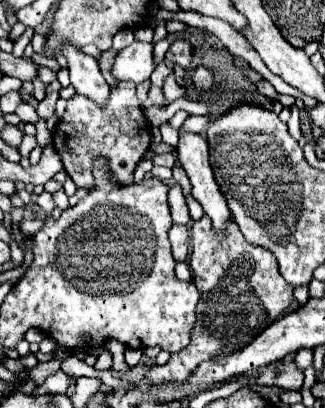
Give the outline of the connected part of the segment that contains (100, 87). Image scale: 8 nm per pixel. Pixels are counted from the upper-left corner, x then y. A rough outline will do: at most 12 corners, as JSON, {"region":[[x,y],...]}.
{"region":[[63,44],[67,70],[77,94],[97,104],[109,100],[97,60]]}

